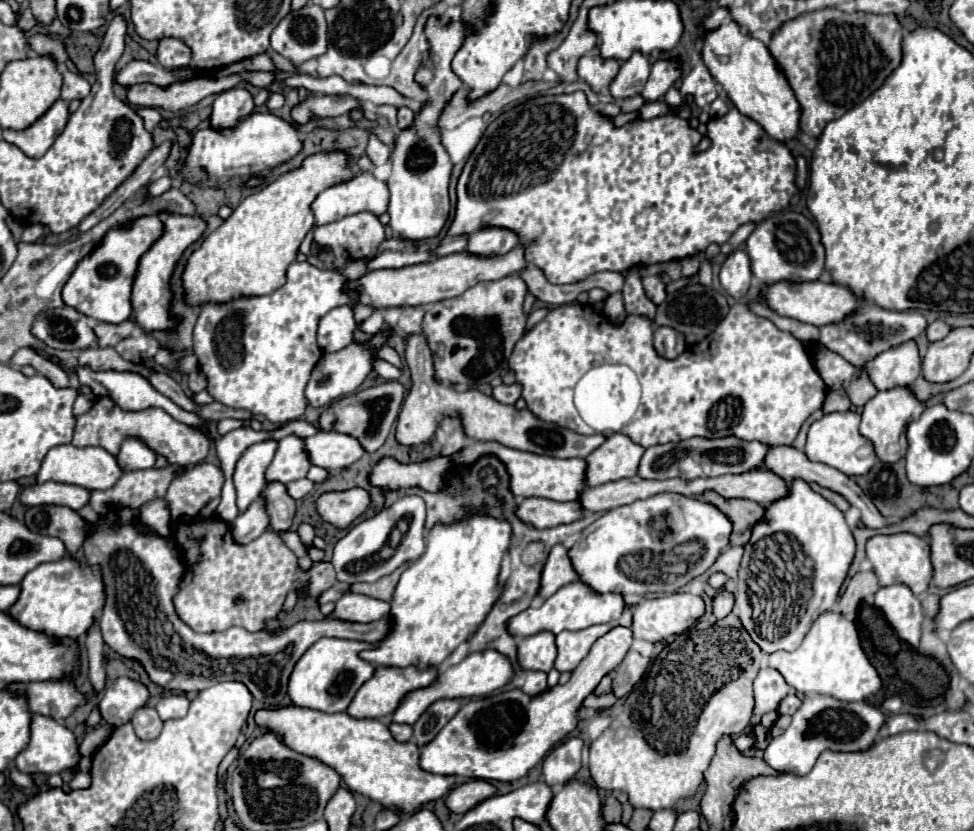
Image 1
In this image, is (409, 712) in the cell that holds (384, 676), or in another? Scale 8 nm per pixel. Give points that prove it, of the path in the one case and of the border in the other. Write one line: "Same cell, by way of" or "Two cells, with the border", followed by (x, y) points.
Two cells, with the border (390, 718), (412, 692), (424, 691), (435, 683), (440, 669)

